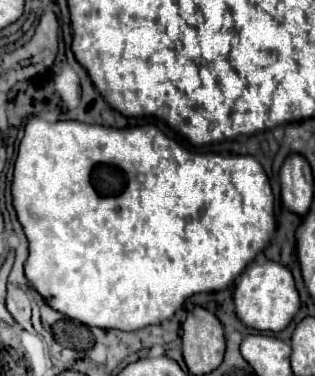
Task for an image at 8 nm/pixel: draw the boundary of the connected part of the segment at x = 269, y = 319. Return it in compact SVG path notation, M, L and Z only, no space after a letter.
M267 260L263 264L251 262L243 270L243 274L237 280L233 300L235 300L235 312L237 312L239 320L245 326L259 330L259 332L283 330L299 310L299 294L297 294L291 272L283 264L271 262L271 260Z

